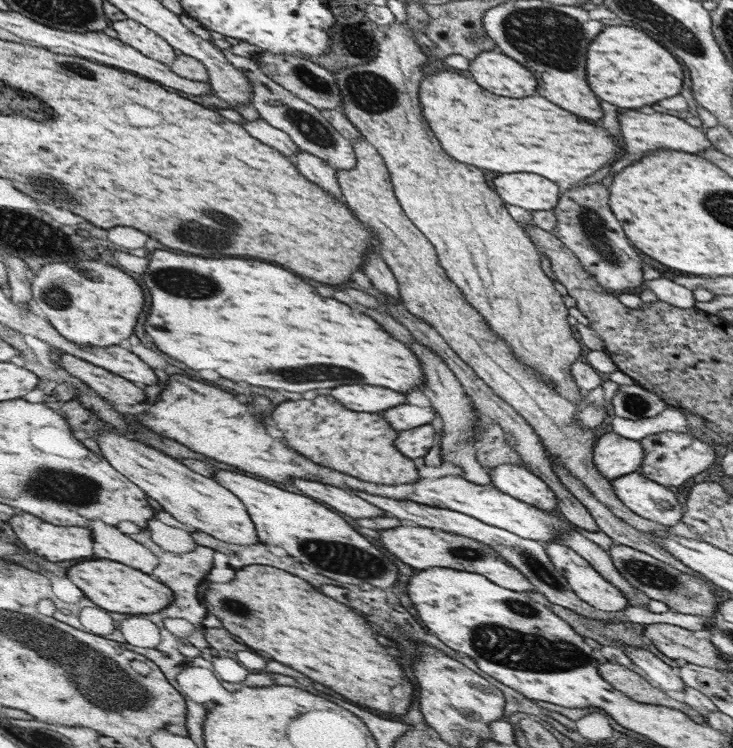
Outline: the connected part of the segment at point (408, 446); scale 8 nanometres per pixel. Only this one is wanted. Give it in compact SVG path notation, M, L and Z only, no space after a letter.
M426 424L414 430L404 430L398 432L396 438L396 448L406 456L406 458L422 458L432 448L434 441L439 437L436 424Z

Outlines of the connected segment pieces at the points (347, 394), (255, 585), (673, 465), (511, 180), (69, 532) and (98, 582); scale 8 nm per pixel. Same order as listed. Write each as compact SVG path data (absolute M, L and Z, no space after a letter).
M362 384L332 388L328 390L328 394L334 396L342 406L348 406L348 410L356 412L380 412L406 402L404 394L380 386L362 386Z
M244 566L244 570L236 572L234 580L228 584L208 584L205 592L207 611L220 618L222 626L230 634L242 638L242 642L250 648L266 652L276 662L306 674L308 678L332 688L358 706L380 710L388 715L406 714L412 702L414 686L404 674L400 662L386 654L386 650L376 640L376 632L362 616L358 616L352 608L316 592L306 580L272 566Z
M670 430L658 434L650 434L639 440L644 451L644 458L638 472L645 478L662 486L680 487L690 478L704 472L716 461L714 447L700 439L683 432Z
M502 174L493 182L505 204L528 211L552 211L558 205L563 189L538 174Z
M23 513L14 516L9 520L16 536L21 540L23 546L30 553L43 556L50 562L62 562L64 560L76 560L77 558L90 558L94 556L94 540L92 540L92 532L88 528L78 528L78 526L56 526L46 522L44 519L36 518L36 515Z
M108 560L79 562L68 568L66 576L82 590L86 600L108 612L129 615L158 613L159 610L171 605L176 598L174 591L165 583L161 583L144 571L124 566L120 562L108 562Z

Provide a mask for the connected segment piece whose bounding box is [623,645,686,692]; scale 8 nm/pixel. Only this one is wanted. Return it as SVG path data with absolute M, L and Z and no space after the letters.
M624 645L623 652L633 662L633 666L644 675L646 681L662 691L684 692L684 681L677 668L670 667L652 652L635 646Z

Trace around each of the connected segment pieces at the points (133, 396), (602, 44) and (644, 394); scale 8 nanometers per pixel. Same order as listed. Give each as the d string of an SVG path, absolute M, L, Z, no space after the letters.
M62 353L59 364L68 374L86 383L98 396L111 400L113 404L140 404L146 402L146 395L140 384L122 378L104 367L94 366L86 359Z
M606 26L588 48L588 84L592 92L620 108L642 108L682 90L680 62L650 36L630 26Z
M639 384L636 385L620 385L610 402L614 408L614 414L626 420L650 419L651 416L660 414L668 407L667 402L664 402L657 394L648 392Z

